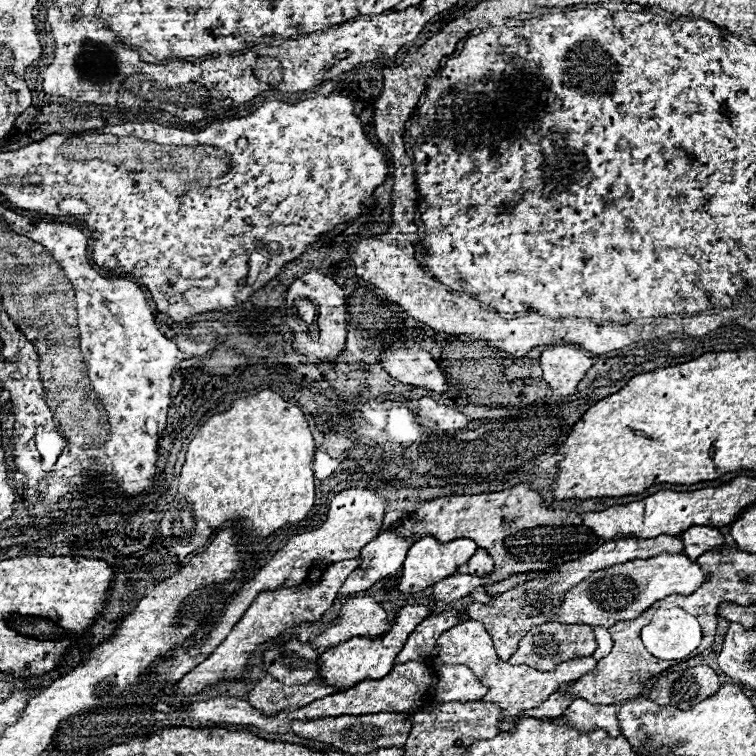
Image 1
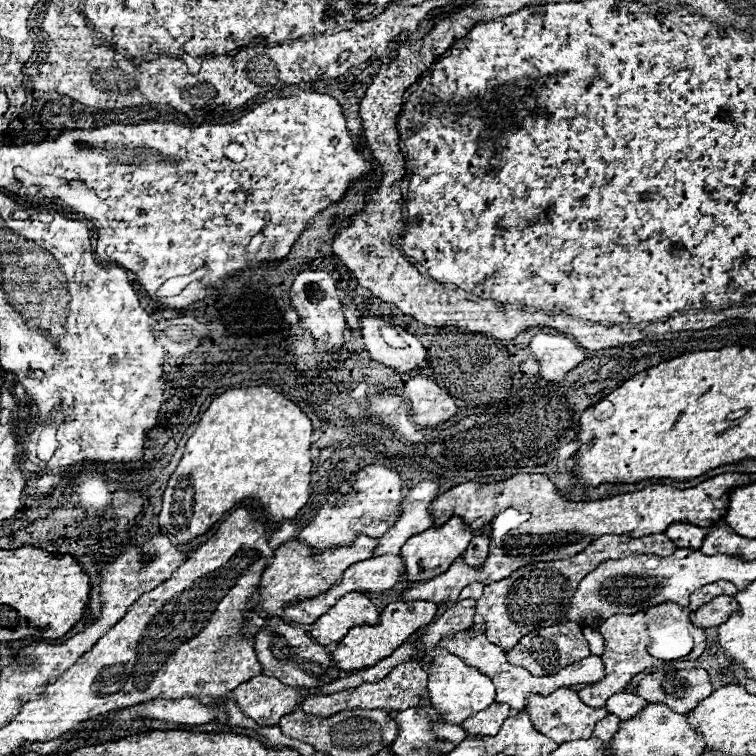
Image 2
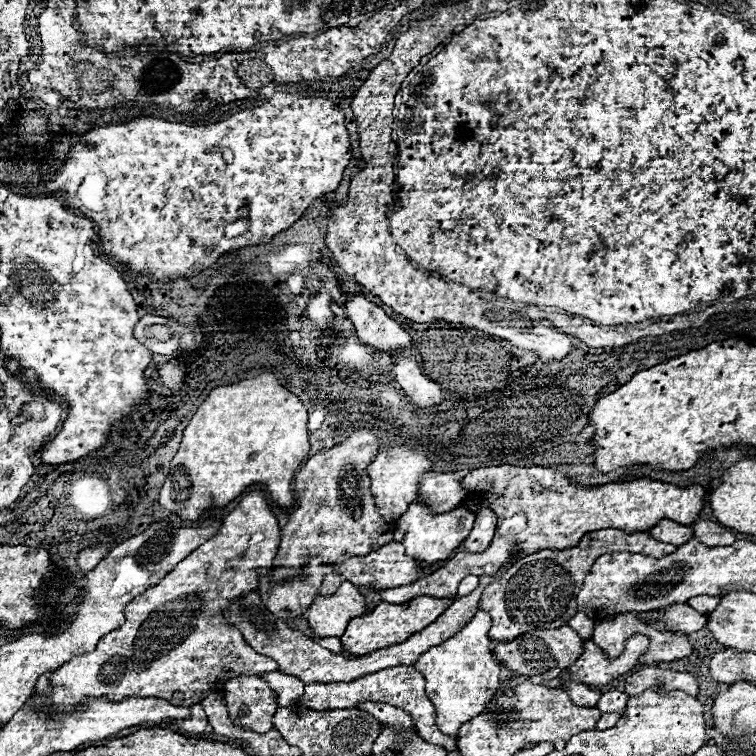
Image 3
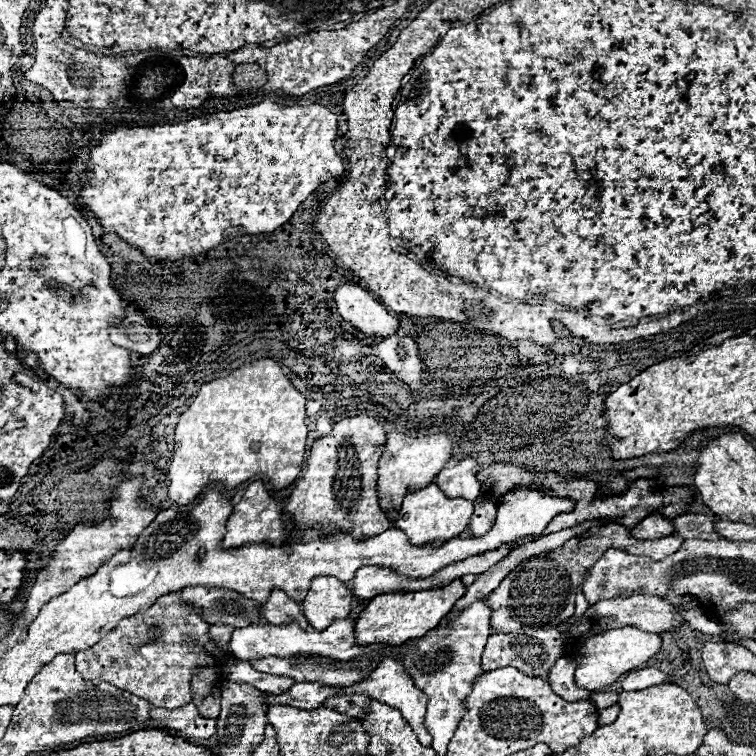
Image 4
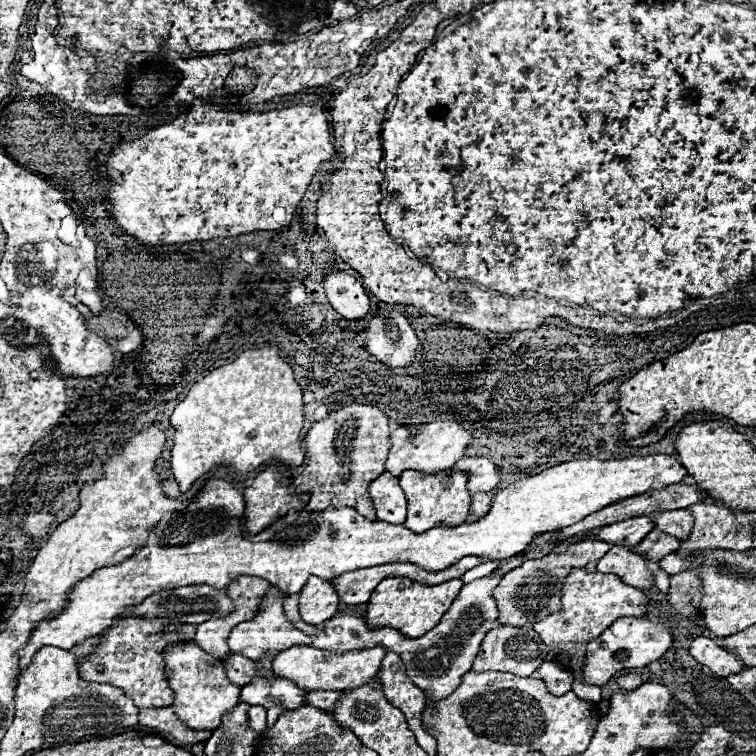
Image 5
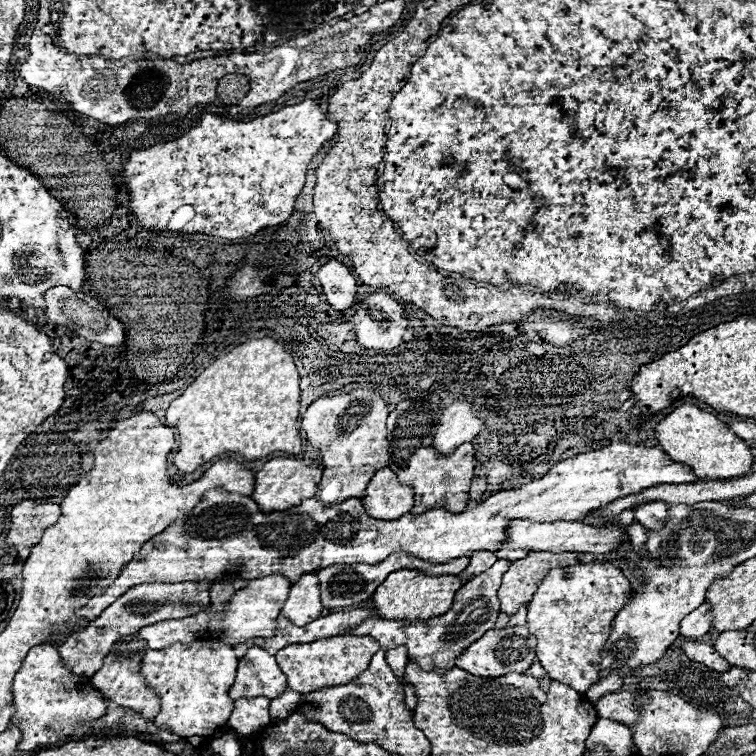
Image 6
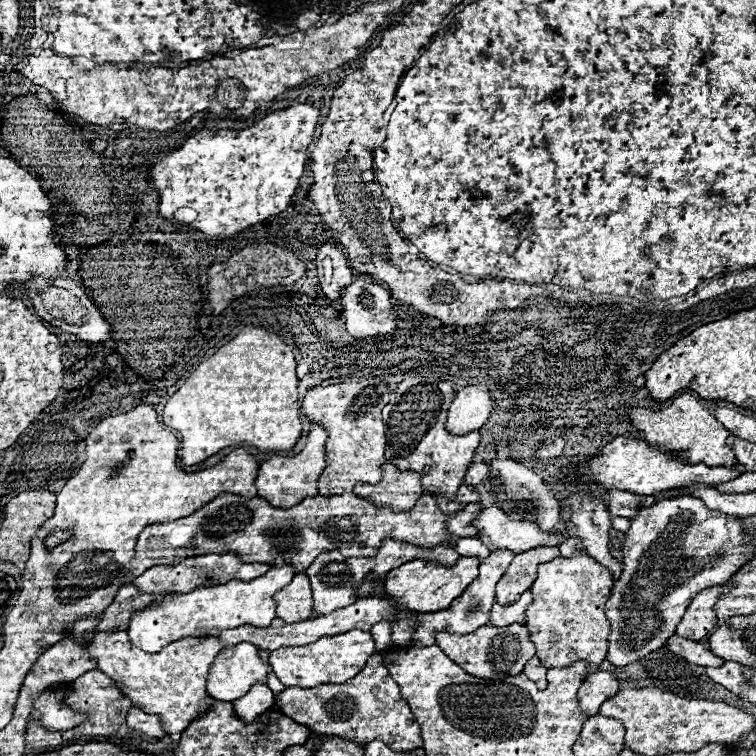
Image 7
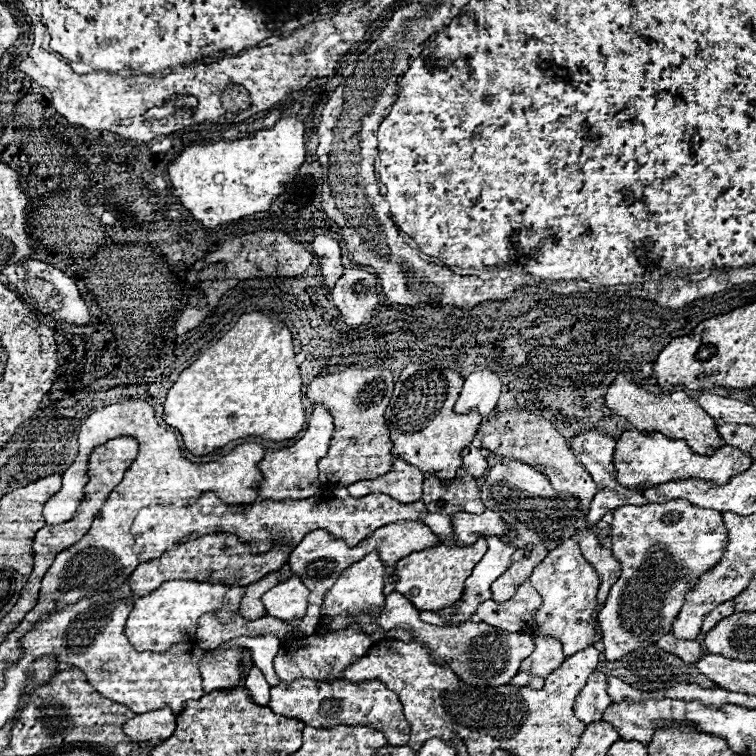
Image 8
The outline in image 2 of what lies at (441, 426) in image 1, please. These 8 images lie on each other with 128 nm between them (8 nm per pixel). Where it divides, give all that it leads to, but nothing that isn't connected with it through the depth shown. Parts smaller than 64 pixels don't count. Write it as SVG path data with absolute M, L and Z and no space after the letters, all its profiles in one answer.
M412 374L404 382L406 396L412 404L412 418L420 426L436 428L438 424L454 418L456 404L434 380L424 374Z

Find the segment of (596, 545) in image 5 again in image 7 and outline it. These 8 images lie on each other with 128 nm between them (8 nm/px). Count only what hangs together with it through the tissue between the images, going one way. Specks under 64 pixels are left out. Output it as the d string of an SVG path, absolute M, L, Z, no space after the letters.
M540 546L540 548L530 548L522 554L516 554L506 574L496 584L496 602L504 606L516 602L520 594L530 590L532 582L536 580L538 564L550 562L556 556L560 556L556 546Z

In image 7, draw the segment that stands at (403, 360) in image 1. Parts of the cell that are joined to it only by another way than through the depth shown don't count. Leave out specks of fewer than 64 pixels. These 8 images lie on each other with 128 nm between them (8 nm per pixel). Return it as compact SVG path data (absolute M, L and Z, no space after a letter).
M328 242L318 246L316 268L318 268L318 278L320 278L322 292L330 300L338 300L340 290L344 286L348 286L350 280L354 278L354 274L350 270L344 254L340 252L340 248L336 248L334 244L328 244Z

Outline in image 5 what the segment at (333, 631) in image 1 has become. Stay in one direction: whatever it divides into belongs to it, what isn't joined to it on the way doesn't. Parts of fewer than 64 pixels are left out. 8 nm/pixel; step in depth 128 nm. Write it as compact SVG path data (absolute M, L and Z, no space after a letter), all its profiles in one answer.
M310 576L304 588L298 594L298 610L300 618L306 624L320 626L322 622L330 620L338 614L338 596L334 594L334 588L328 580L322 580L318 576Z

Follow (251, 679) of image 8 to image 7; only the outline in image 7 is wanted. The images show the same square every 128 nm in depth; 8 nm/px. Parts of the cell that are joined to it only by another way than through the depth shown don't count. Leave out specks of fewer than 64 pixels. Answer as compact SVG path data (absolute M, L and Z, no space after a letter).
M254 684L242 698L234 700L236 714L242 716L244 722L252 722L262 712L270 710L274 706L272 690L266 684Z

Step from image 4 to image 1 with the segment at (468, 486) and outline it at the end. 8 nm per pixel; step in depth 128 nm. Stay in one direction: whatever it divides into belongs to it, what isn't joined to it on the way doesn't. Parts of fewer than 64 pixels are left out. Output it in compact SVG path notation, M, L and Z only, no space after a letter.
M384 528L384 532L376 540L368 542L362 548L360 568L366 570L366 574L350 574L350 578L346 578L346 582L342 584L338 596L348 598L354 592L364 592L372 588L382 578L398 574L402 570L406 550L412 546L414 538L416 536L400 536L392 528Z

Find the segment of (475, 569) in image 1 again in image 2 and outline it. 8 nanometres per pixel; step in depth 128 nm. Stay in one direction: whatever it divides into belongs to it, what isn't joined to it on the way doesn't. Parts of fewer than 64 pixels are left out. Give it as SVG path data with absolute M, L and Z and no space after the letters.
M478 534L470 540L466 552L464 552L464 560L470 566L480 566L484 564L486 556L488 556L488 544L490 544L490 536L488 534Z

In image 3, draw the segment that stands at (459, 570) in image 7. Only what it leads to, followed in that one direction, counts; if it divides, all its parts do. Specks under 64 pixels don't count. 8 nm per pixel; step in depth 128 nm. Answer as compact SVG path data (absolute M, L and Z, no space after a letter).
M416 596L404 604L380 602L370 614L350 620L340 640L344 648L350 652L350 656L362 656L372 650L380 650L384 646L394 646L396 642L406 642L410 634L430 626L430 622L434 622L434 618L438 618L446 610L446 606L450 606L450 602L454 602L454 598L432 598L432 596Z

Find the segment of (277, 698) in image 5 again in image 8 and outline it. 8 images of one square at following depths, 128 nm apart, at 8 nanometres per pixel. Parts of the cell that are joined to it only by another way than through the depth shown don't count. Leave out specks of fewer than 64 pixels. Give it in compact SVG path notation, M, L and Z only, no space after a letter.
M234 646L230 650L208 650L206 656L200 660L200 674L204 692L214 692L222 688L234 688L240 682L238 658L242 658L242 648Z

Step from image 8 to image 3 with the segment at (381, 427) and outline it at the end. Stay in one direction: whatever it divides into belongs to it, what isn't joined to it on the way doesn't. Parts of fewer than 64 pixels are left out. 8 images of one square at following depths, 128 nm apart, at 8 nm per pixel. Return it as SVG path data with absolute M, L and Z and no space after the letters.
M366 426L356 428L350 432L340 444L334 444L328 450L316 452L306 460L306 464L298 470L294 478L294 492L296 492L296 508L290 512L286 526L282 528L282 542L278 548L278 556L274 558L276 568L292 568L292 570L276 570L274 580L288 580L300 574L300 566L306 564L308 558L318 558L320 562L334 564L342 558L350 558L354 554L368 554L370 550L394 540L394 524L380 518L374 498L370 494L370 476L368 464L374 460L379 448L378 436Z

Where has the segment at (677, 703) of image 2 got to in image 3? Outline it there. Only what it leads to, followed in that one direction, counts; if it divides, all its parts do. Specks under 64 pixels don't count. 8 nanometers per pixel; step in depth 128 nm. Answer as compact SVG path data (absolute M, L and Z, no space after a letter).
M646 666L644 670L638 670L626 678L626 694L634 696L644 690L656 690L656 692L672 692L672 690L684 690L690 696L698 694L698 684L694 676L686 672L676 670L664 670L656 666Z

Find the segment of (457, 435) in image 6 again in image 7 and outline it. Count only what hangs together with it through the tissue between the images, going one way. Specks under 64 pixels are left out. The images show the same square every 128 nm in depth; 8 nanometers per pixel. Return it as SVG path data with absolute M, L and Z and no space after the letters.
M472 384L462 388L448 410L448 432L466 434L470 430L480 430L492 412L492 402L494 400L486 384Z

